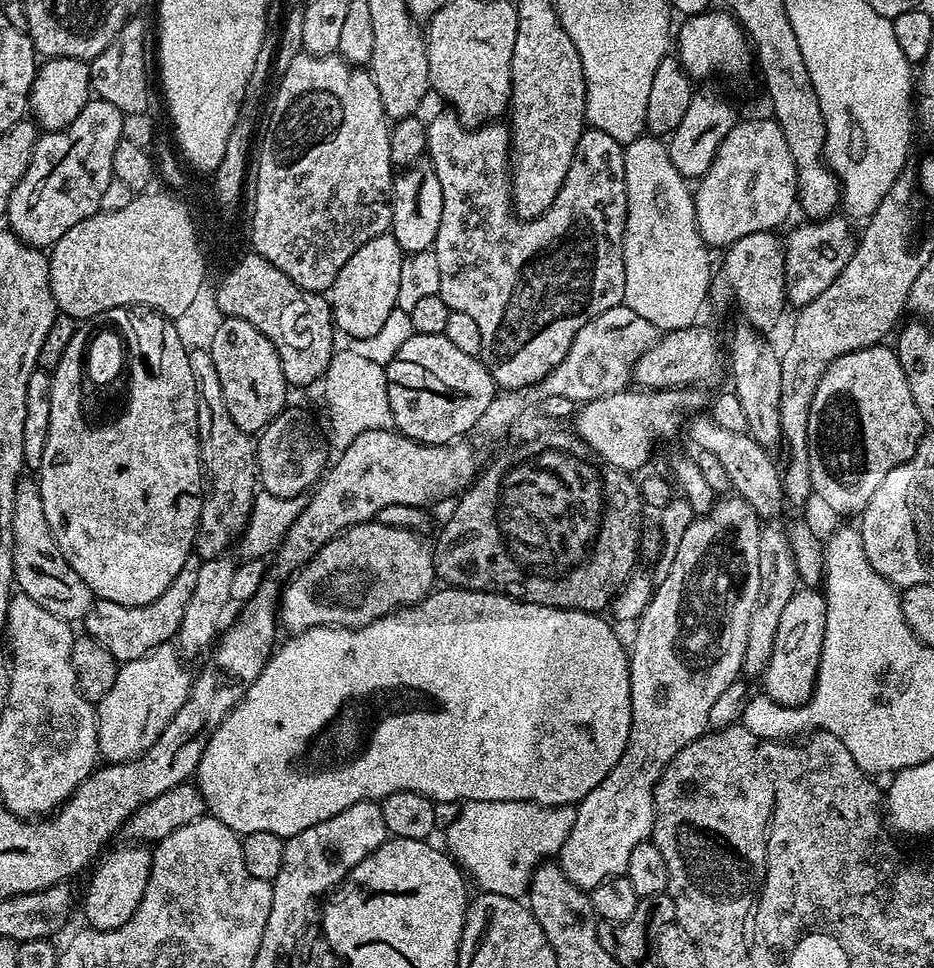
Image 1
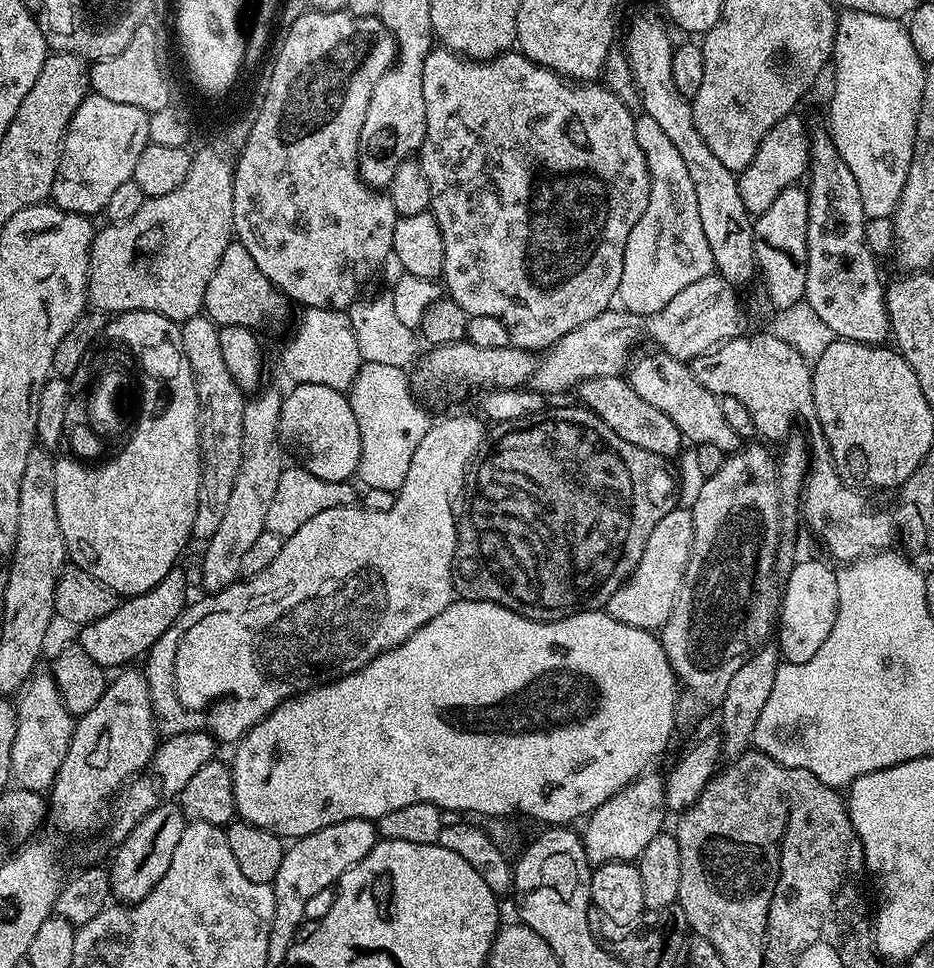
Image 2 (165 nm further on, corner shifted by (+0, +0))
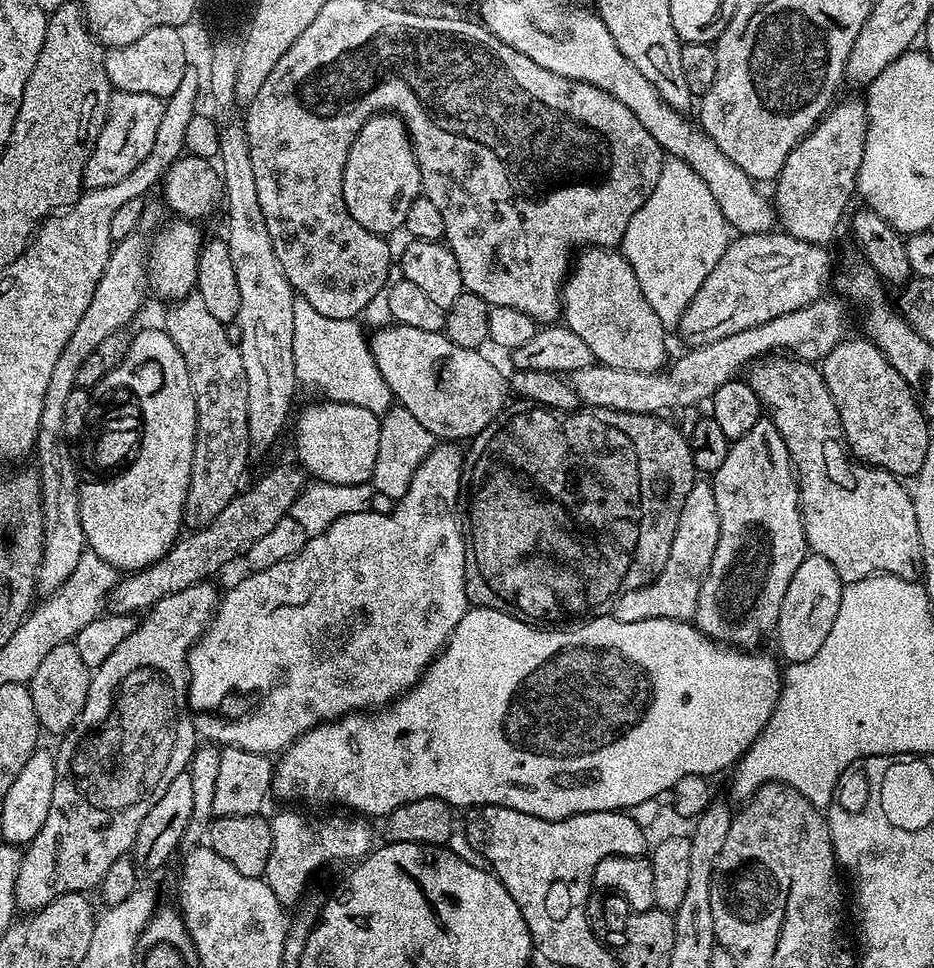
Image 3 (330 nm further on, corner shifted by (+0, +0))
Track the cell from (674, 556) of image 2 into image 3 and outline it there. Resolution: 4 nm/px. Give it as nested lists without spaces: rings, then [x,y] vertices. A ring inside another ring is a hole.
[[[697,479],[678,518],[678,530],[674,530],[674,542],[670,542],[670,558],[662,566],[662,574],[638,590],[630,590],[618,598],[610,615],[618,622],[642,622],[646,618],[670,618],[691,621],[698,606],[700,581],[708,572],[718,546],[718,510],[714,506],[714,490],[707,479]]]

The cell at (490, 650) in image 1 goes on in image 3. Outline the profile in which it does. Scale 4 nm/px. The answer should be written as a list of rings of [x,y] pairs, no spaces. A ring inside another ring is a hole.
[[[469,607],[462,622],[458,622],[450,634],[440,655],[428,665],[420,681],[404,695],[396,697],[391,704],[379,710],[353,712],[311,728],[279,753],[272,774],[272,792],[284,800],[300,799],[308,804],[341,804],[344,807],[341,809],[351,810],[364,818],[389,816],[398,806],[418,798],[442,798],[456,810],[471,810],[482,804],[493,804],[530,814],[534,818],[565,820],[567,816],[577,816],[579,812],[627,810],[647,799],[663,797],[667,788],[668,791],[675,789],[677,782],[687,776],[712,778],[715,772],[727,773],[756,741],[766,722],[770,722],[770,714],[774,714],[782,683],[782,668],[776,665],[775,655],[767,656],[761,650],[741,650],[711,640],[695,623],[686,620],[646,618],[642,622],[618,622],[609,614],[585,619],[581,624],[584,624],[581,628],[568,626],[563,630],[545,630],[505,612]]]

